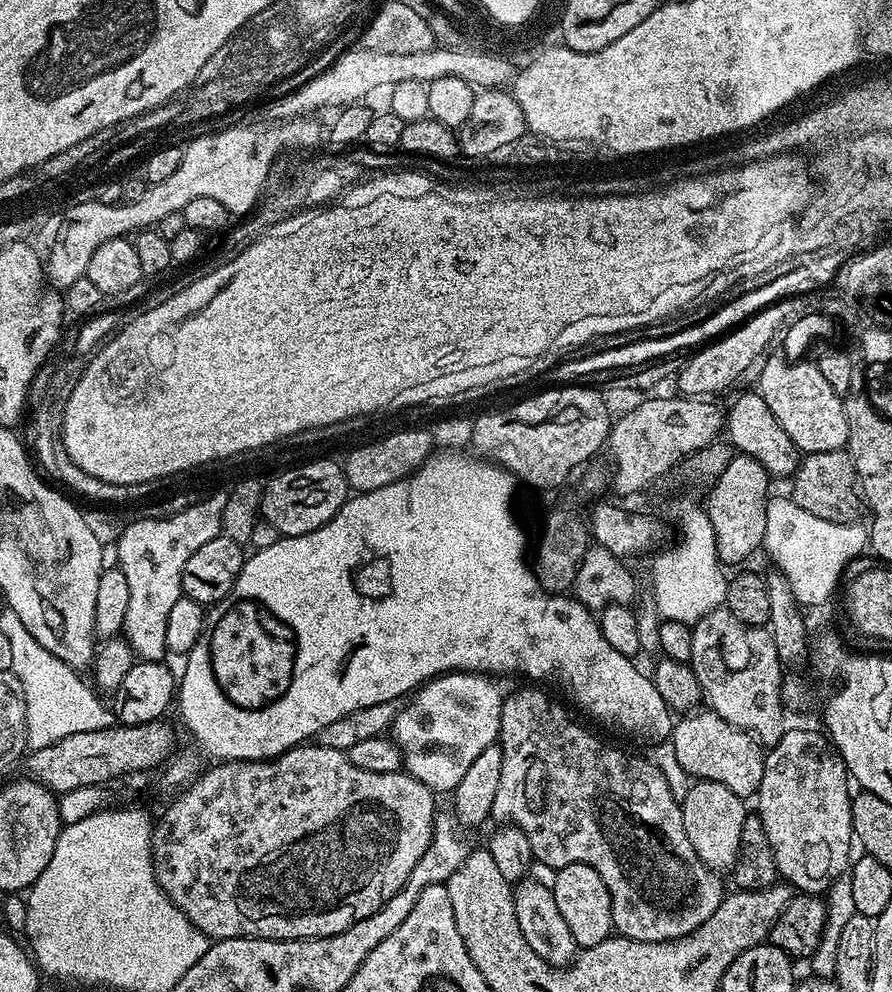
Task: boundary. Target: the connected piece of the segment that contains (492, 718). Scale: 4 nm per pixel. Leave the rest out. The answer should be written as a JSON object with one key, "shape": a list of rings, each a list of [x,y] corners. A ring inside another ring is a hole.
{"shape":[[[449,672],[435,680],[429,680],[407,701],[409,704],[401,712],[399,709],[395,713],[390,736],[400,747],[402,764],[409,776],[422,782],[436,794],[451,793],[458,782],[462,782],[474,758],[478,758],[478,754],[482,754],[486,746],[497,743],[500,735],[500,707],[504,705],[504,696],[496,684],[499,683],[487,674]]]}

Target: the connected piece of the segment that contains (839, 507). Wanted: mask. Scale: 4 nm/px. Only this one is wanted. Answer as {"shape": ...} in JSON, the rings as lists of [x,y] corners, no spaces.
{"shape":[[[826,450],[807,453],[792,473],[790,483],[790,499],[802,506],[802,510],[815,514],[818,518],[826,518],[826,522],[839,524],[855,524],[861,519],[862,496],[858,491],[854,462],[848,457],[847,451]]]}

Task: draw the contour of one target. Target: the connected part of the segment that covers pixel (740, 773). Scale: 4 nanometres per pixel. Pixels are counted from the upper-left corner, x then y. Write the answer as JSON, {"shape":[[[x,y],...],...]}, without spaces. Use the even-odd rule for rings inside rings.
{"shape":[[[711,710],[695,711],[681,717],[674,725],[670,743],[684,771],[696,780],[714,781],[734,791],[740,797],[755,795],[765,770],[765,751],[748,732],[734,727]]]}

